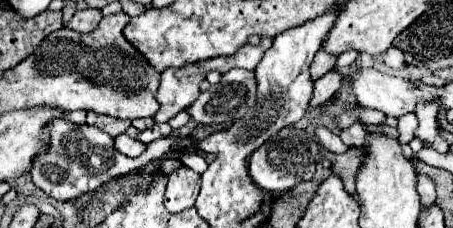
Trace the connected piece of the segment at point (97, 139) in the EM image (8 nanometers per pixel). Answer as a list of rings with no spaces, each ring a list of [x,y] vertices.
[[[55,120],[49,124],[51,130],[51,146],[43,156],[37,156],[31,168],[31,178],[35,186],[39,186],[45,194],[49,194],[55,200],[75,200],[91,190],[97,190],[101,184],[125,176],[127,172],[139,170],[145,164],[151,164],[151,160],[161,160],[169,152],[179,152],[179,158],[185,166],[193,168],[197,174],[203,174],[207,164],[205,158],[199,152],[187,152],[185,142],[177,138],[161,138],[149,144],[149,148],[139,158],[127,158],[113,146],[113,138],[105,134],[99,128],[93,126],[77,126],[67,120]]]

